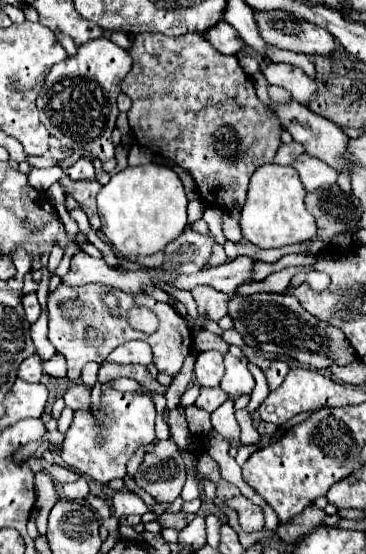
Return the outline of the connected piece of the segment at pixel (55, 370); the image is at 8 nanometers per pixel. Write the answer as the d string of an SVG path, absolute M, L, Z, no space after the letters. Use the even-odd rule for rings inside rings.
M54 355L52 359L43 361L43 371L54 377L64 377L66 375L66 359L62 355Z

